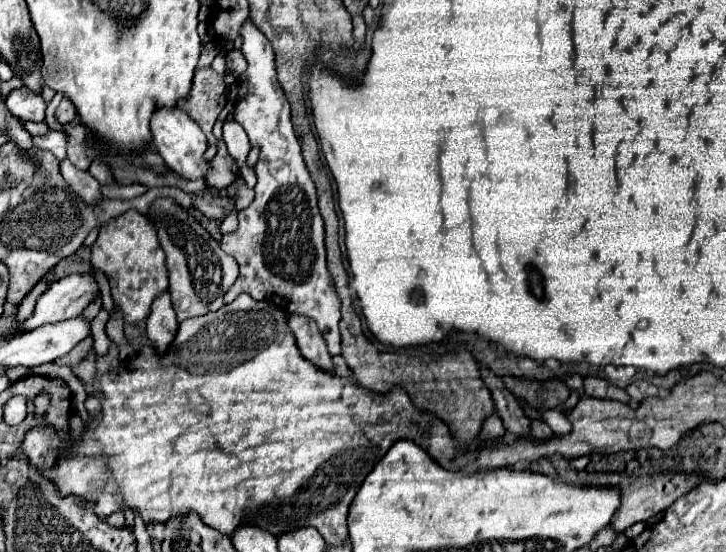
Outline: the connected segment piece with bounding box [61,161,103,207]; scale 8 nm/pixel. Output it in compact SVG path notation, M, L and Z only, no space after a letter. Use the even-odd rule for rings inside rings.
M63 161L61 163L61 175L69 183L69 187L73 187L73 191L85 201L85 205L97 207L103 201L101 185L87 171L79 171L69 161Z

